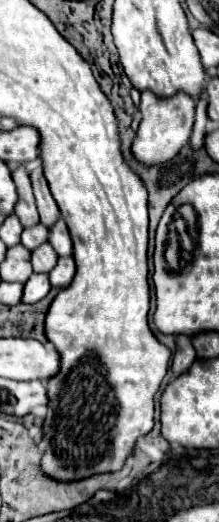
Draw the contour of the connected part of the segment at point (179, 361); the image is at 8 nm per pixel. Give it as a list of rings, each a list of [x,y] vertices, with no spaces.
[[[180,335],[176,337],[176,351],[172,357],[172,371],[174,375],[180,375],[184,371],[188,371],[188,367],[194,363],[196,359],[196,351],[192,347],[192,341],[188,335]]]

